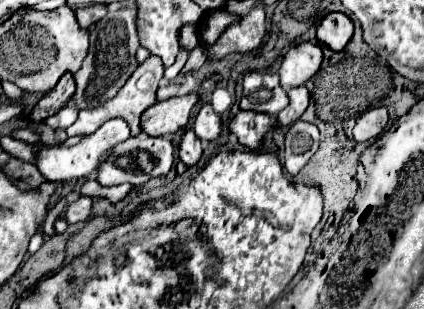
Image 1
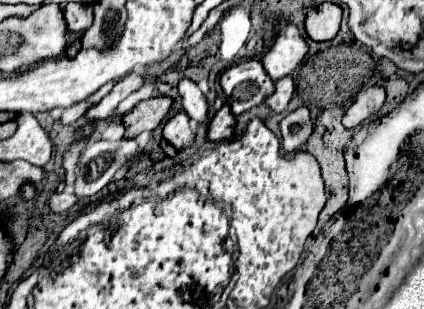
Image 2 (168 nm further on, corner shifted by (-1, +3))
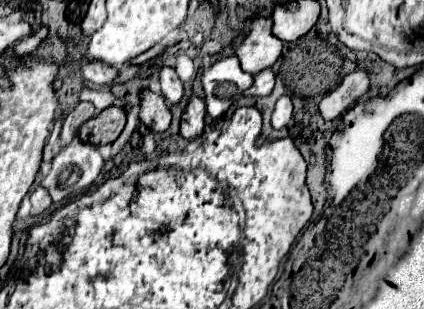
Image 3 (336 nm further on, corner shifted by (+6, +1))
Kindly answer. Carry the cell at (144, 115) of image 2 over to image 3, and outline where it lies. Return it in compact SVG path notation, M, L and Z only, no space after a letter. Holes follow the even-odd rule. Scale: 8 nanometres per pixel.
M108 107L104 109L96 119L92 117L88 123L80 129L80 139L90 141L94 145L114 143L126 125L126 109L124 107Z

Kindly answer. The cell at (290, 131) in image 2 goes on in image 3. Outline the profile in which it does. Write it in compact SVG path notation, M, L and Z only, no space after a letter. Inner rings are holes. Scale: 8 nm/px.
M284 95L284 97L278 99L276 109L274 109L274 113L272 113L272 127L274 127L276 131L286 129L288 123L292 121L292 117L294 117L294 105L292 105L290 97Z

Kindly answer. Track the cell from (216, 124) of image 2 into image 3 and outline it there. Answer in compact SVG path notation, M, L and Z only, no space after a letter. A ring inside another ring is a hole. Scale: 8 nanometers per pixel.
M192 97L188 103L186 113L182 115L180 123L180 135L186 137L188 141L196 139L204 131L204 117L206 117L206 103L200 97Z

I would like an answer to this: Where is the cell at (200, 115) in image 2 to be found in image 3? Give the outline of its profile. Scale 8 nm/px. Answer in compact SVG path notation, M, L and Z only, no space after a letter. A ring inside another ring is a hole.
M162 67L160 87L162 87L162 95L166 97L166 101L170 105L178 105L180 99L184 97L184 85L182 85L182 81L178 79L178 75L172 67Z

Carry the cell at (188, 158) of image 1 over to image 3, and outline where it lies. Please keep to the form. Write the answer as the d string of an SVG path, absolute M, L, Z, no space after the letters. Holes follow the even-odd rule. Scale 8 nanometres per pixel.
M144 89L142 91L142 103L140 103L140 119L144 121L144 125L150 131L164 133L170 127L172 113L170 113L162 95Z

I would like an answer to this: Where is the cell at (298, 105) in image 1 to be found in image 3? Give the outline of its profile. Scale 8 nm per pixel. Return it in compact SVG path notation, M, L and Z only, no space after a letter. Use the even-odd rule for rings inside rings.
M272 69L260 71L260 75L254 77L254 85L252 85L254 93L250 93L250 95L254 95L254 97L268 97L272 93L272 89L274 89L274 81L276 81L276 77L274 77Z

